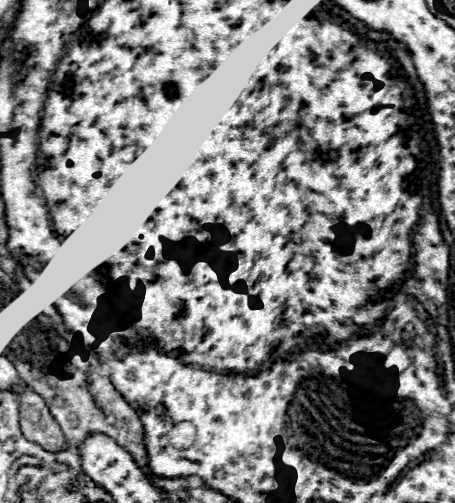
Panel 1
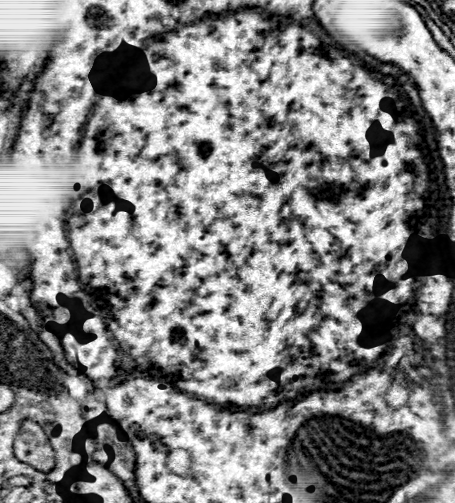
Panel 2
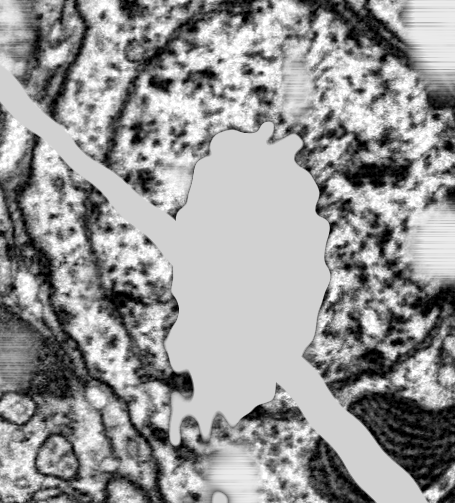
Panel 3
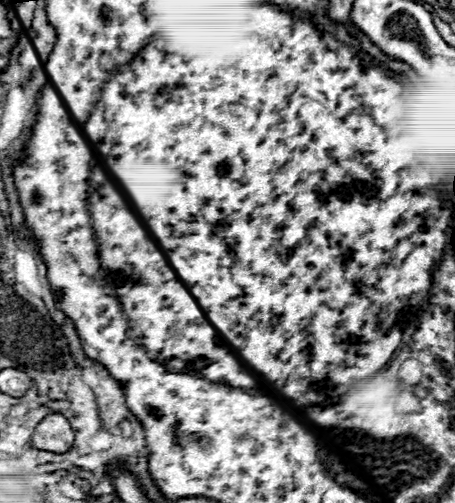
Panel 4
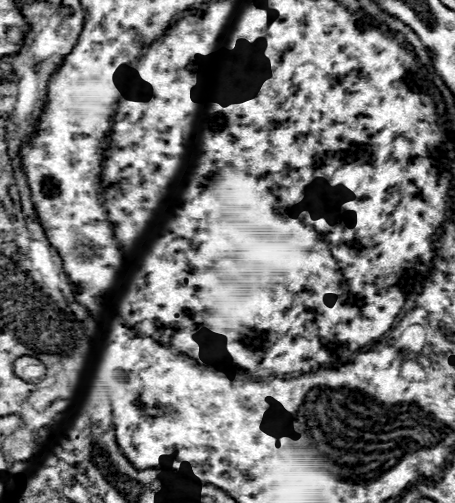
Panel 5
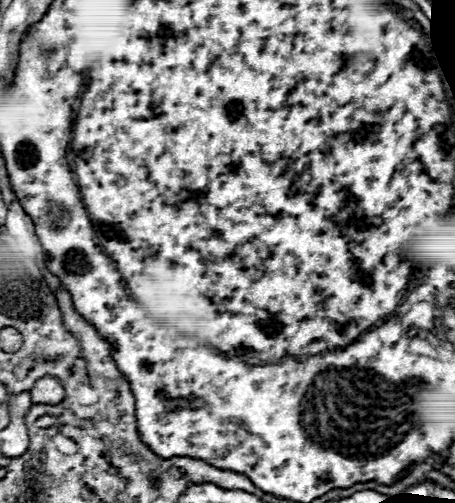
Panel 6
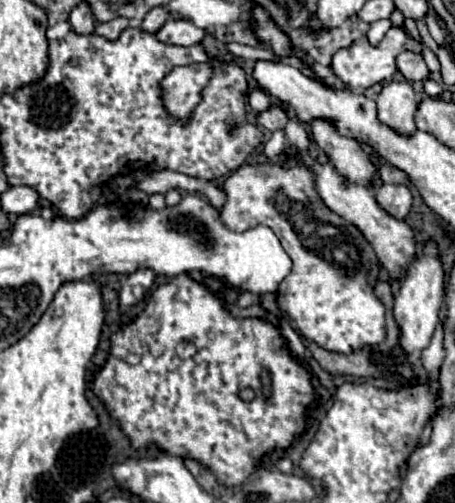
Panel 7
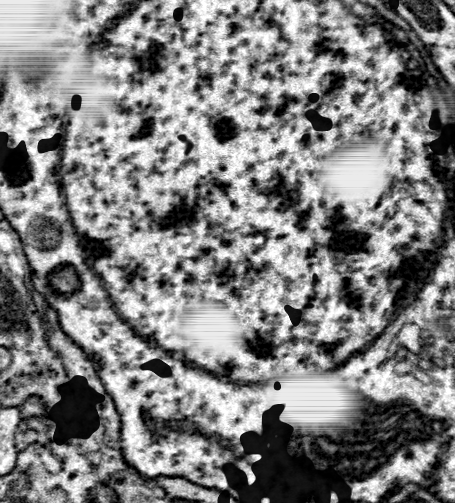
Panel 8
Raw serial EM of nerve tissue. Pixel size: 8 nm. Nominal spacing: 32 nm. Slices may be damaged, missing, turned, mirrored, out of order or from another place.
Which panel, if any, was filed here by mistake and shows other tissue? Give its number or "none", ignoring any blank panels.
7

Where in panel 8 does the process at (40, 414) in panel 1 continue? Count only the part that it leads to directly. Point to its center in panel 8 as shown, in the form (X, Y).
(32, 409)

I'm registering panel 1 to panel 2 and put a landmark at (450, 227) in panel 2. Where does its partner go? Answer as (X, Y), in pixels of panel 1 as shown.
(444, 188)

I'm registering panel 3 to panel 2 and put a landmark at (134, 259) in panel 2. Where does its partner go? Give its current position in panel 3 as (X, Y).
(155, 265)

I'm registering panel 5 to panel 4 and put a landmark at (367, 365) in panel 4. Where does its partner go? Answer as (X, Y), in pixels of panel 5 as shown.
(371, 327)

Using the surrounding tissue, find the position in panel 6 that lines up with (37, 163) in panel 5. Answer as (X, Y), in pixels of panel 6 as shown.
(12, 133)

